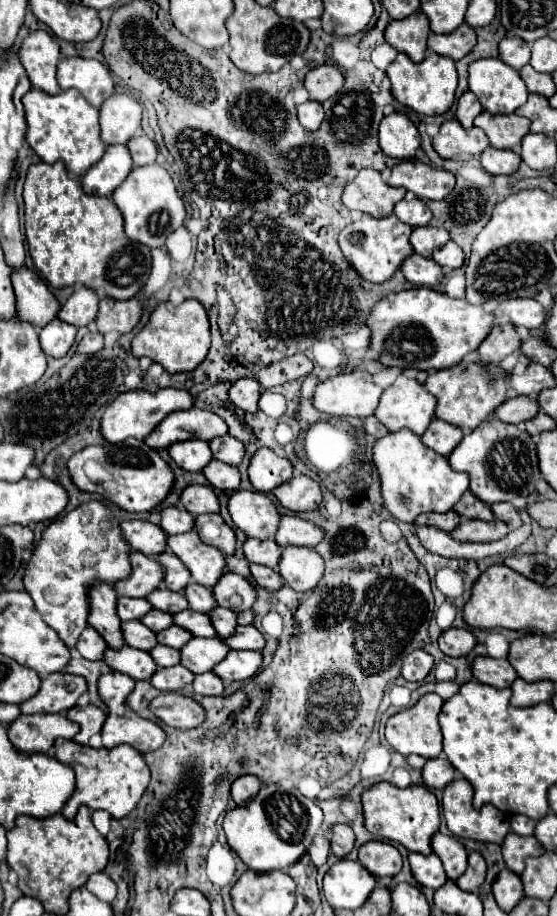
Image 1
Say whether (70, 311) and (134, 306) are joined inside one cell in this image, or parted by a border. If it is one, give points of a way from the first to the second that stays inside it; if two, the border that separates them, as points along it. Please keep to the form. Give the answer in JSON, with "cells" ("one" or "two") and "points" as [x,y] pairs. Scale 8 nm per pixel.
{"cells":"two","points":[[93,326],[95,320],[97,319],[97,314],[99,313],[99,302],[101,296]]}

